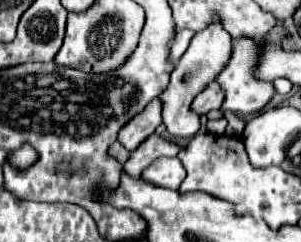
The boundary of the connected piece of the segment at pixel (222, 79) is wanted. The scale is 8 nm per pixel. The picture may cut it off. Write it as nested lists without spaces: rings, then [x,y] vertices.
[[[251,38],[235,40],[231,60],[225,66],[225,70],[217,76],[221,88],[225,90],[225,100],[223,100],[223,106],[221,106],[223,112],[231,110],[231,112],[235,112],[239,116],[249,116],[249,114],[261,112],[265,108],[265,104],[273,98],[273,94],[275,94],[273,84],[271,82],[257,82],[253,78],[253,70],[255,70],[255,64],[257,64],[257,54],[259,54],[259,48]]]

